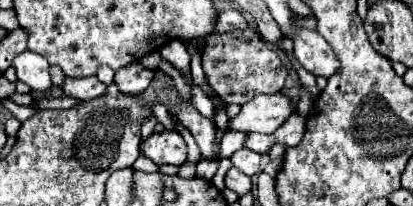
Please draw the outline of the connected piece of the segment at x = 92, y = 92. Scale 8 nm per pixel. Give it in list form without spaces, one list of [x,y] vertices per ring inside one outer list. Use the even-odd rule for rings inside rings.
[[[92,77],[92,79],[64,79],[62,91],[66,97],[88,101],[88,99],[100,97],[106,91],[106,87],[102,83],[98,83],[96,77]]]

